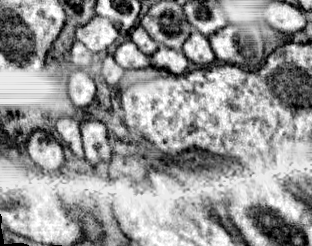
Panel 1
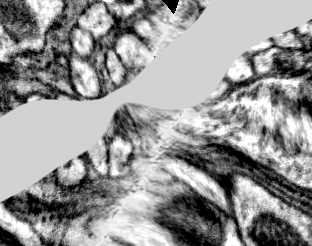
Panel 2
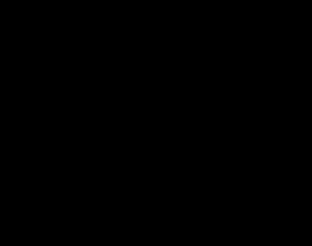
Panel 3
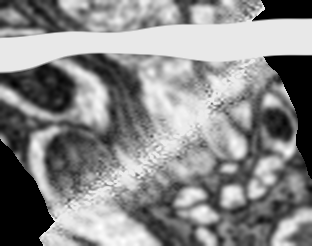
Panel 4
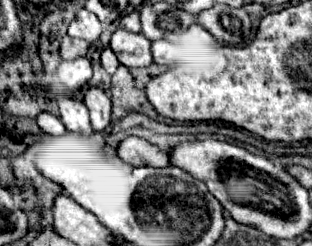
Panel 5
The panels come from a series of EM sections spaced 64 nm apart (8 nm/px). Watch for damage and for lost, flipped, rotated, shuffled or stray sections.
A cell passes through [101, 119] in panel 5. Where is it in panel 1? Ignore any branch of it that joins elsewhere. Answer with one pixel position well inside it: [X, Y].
[95, 137]

